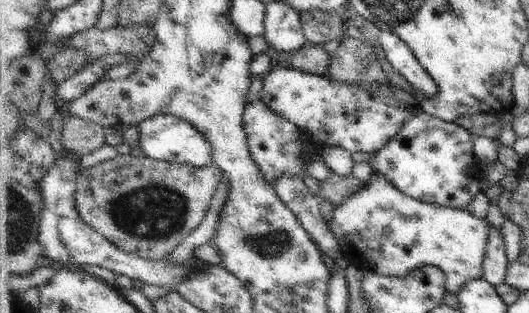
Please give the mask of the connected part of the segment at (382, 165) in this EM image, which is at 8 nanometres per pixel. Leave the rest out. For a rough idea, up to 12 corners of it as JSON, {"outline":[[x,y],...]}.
{"outline":[[419,111],[371,164],[409,196],[467,210],[474,136]]}

